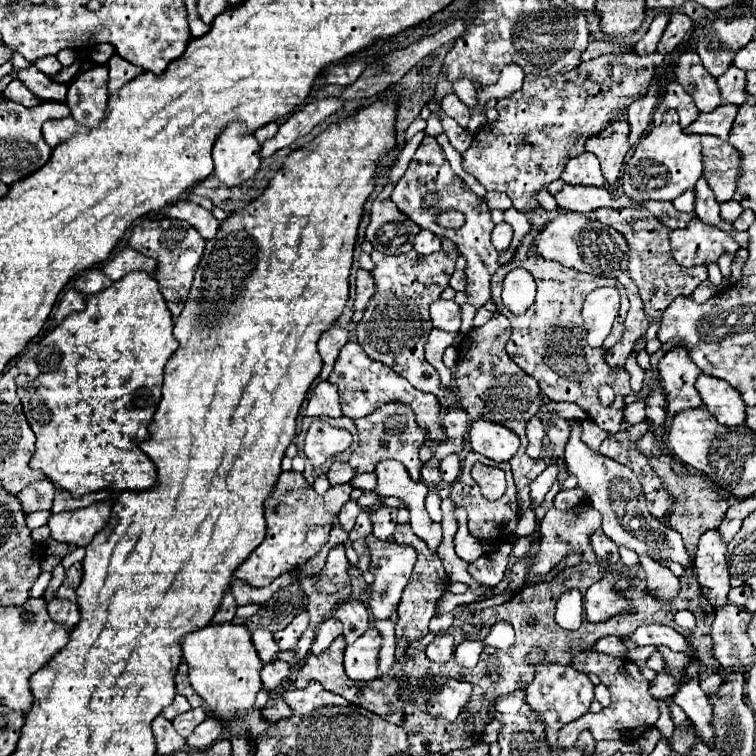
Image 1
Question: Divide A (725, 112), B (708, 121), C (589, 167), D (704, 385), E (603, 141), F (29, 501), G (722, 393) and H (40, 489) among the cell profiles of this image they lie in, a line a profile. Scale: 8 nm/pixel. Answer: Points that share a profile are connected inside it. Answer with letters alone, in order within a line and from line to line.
A B
C
D G
E
F H

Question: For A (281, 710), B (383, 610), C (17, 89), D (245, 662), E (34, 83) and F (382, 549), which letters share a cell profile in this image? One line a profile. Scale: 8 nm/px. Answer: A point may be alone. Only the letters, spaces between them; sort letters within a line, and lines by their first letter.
A
B F
C
D
E

